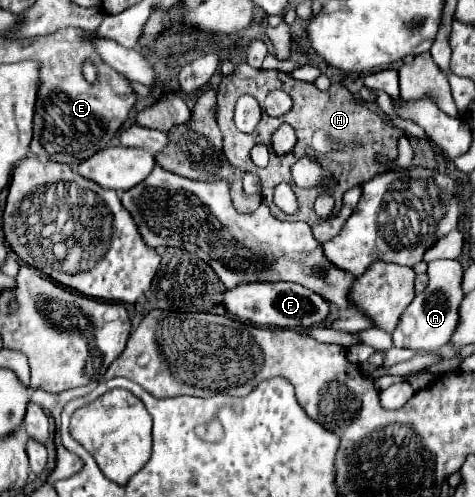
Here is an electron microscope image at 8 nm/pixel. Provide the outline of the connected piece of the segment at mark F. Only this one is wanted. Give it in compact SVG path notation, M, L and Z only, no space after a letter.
M245 283L225 293L223 305L255 325L261 327L291 327L291 329L309 329L327 321L331 305L311 289L297 283Z

